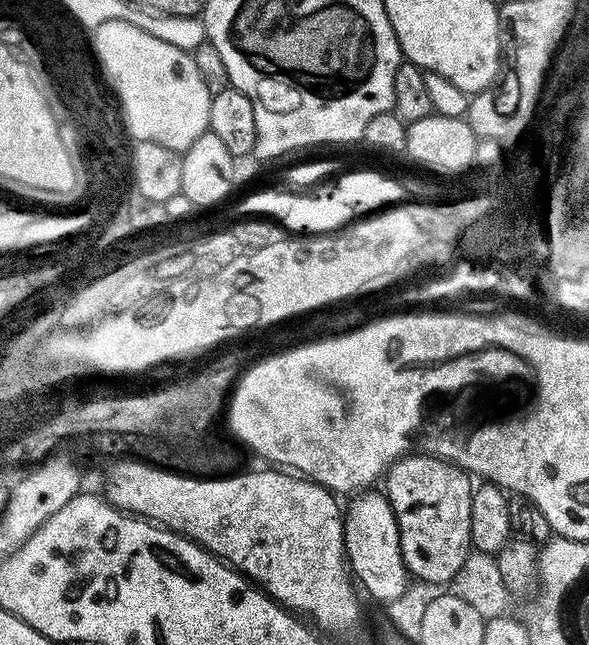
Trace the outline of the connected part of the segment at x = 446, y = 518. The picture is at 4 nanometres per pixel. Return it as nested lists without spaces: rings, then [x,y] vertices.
[[[409,454],[396,461],[383,477],[382,488],[394,510],[400,549],[409,573],[417,581],[448,586],[459,575],[463,563],[473,549],[470,538],[470,502],[474,480],[465,469],[451,460],[442,460],[431,454],[416,455]]]

